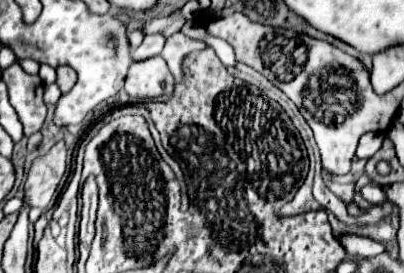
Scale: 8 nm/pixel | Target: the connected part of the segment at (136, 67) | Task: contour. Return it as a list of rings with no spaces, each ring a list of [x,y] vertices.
[[[156,55],[144,61],[134,61],[126,75],[126,93],[130,97],[138,97],[140,101],[146,97],[170,95],[174,87],[174,79],[166,67],[166,61]]]

